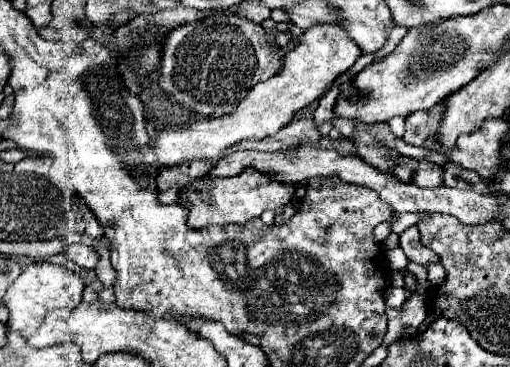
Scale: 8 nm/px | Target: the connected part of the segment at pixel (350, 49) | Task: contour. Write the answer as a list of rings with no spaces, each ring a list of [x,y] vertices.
[[[324,23],[306,29],[300,35],[298,45],[286,53],[280,73],[276,73],[268,81],[258,83],[232,113],[194,121],[180,129],[158,131],[156,139],[150,141],[150,147],[158,157],[158,169],[176,167],[192,159],[218,159],[228,151],[228,147],[240,141],[264,139],[278,133],[284,125],[292,121],[292,117],[300,109],[310,105],[314,99],[322,97],[324,91],[334,83],[334,79],[346,73],[360,55],[360,47],[354,41],[350,41],[350,37],[338,25]]]

